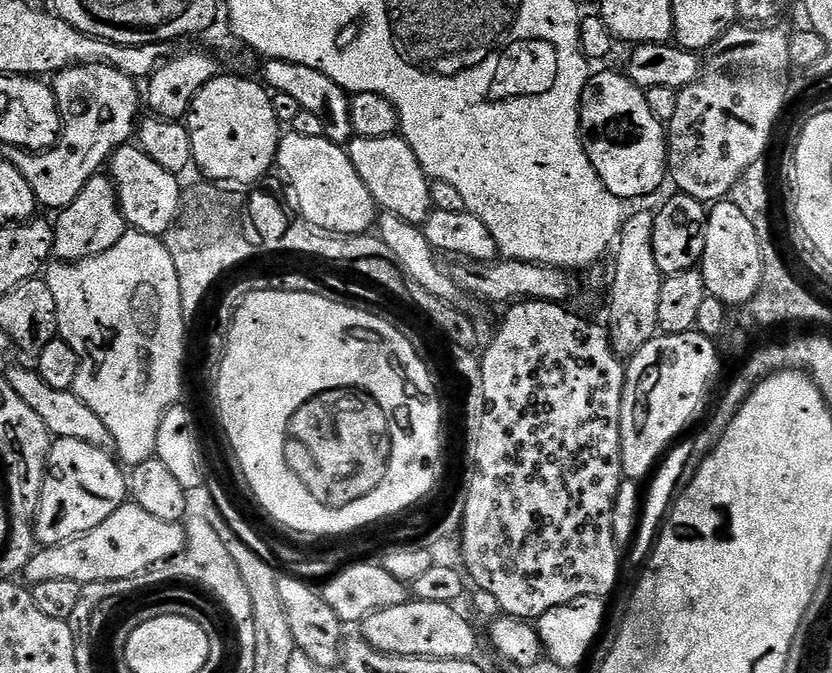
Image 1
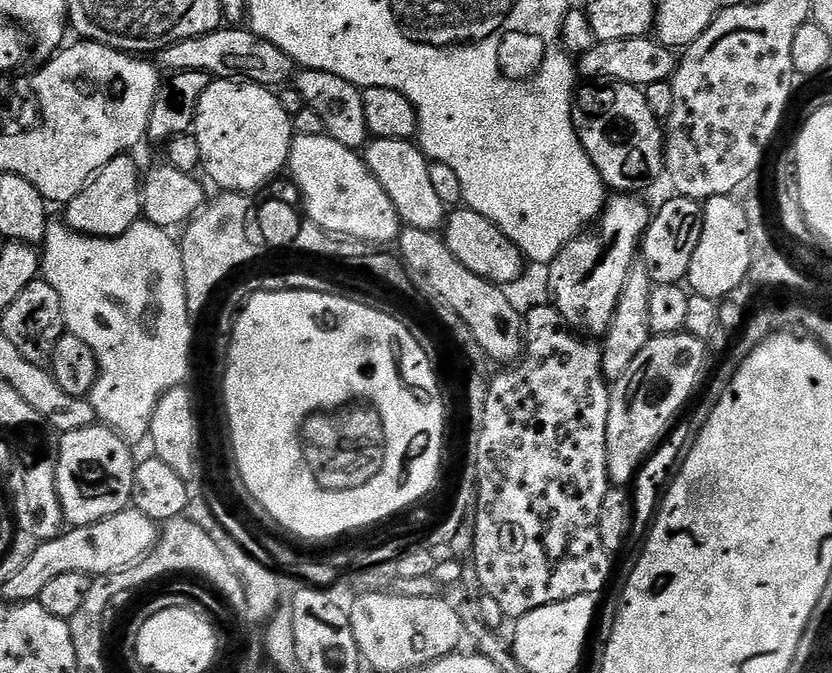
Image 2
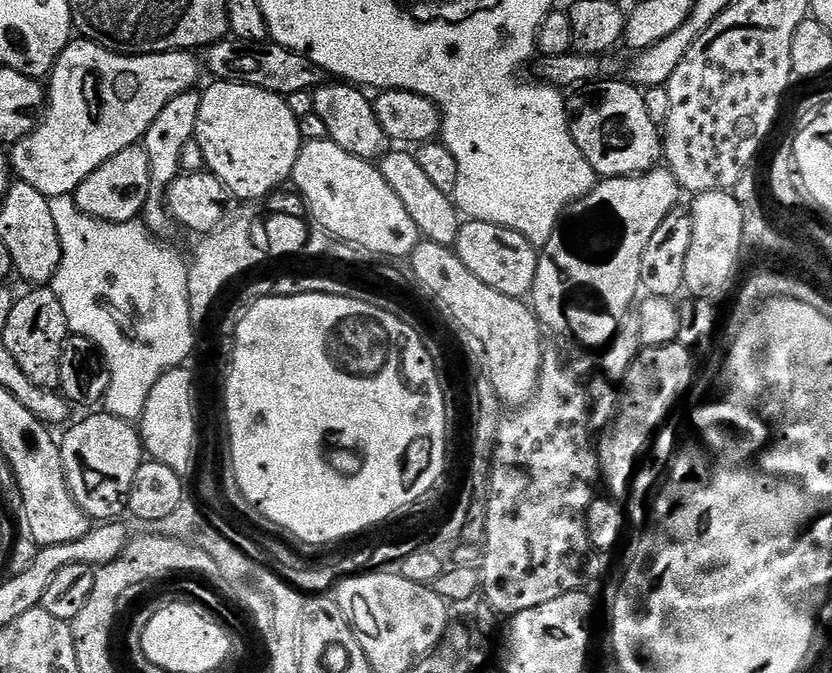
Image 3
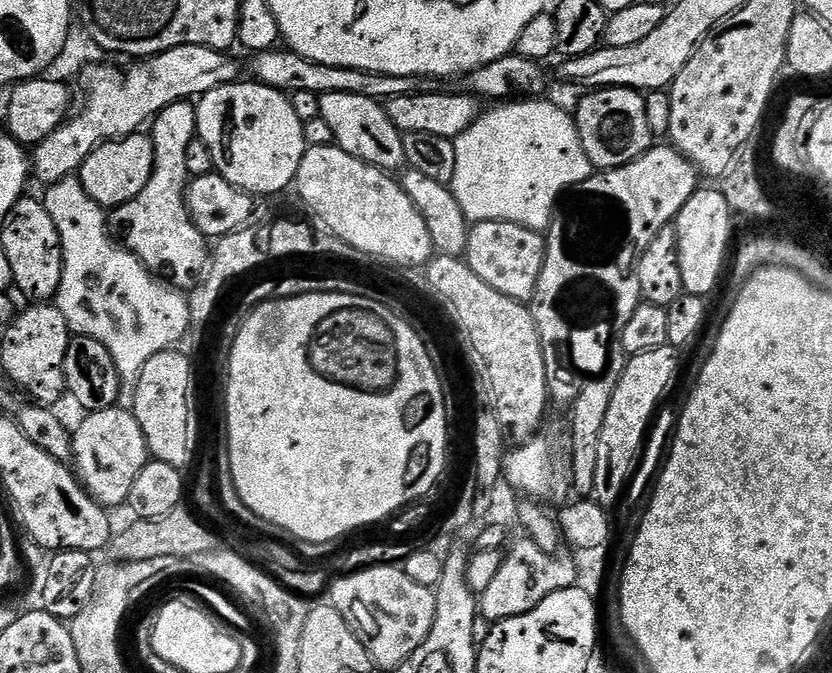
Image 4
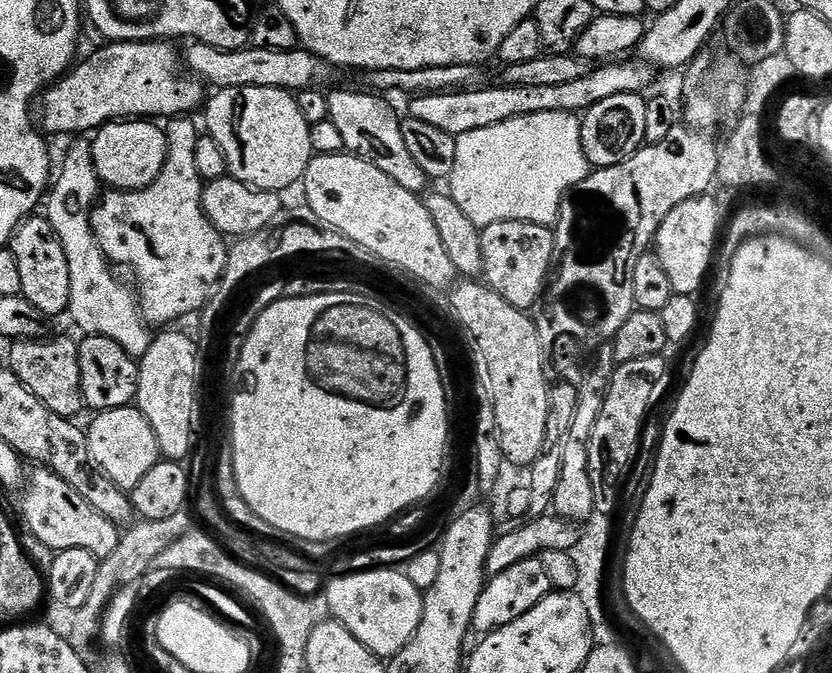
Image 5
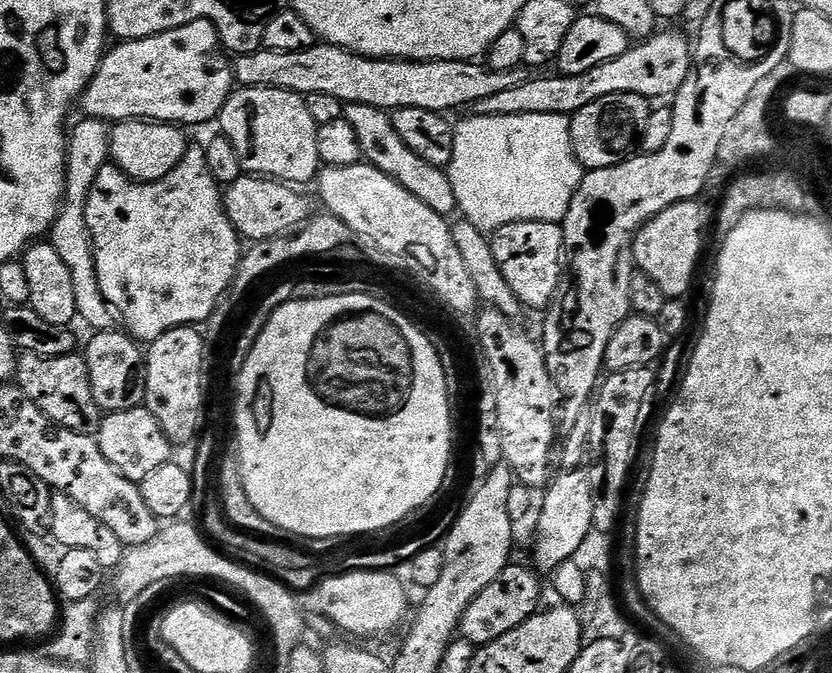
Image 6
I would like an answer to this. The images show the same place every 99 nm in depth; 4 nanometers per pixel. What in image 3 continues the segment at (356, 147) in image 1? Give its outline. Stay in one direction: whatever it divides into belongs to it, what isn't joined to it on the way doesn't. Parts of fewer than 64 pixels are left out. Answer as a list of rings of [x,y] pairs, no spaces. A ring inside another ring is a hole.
[[[389,150],[387,154],[380,157],[378,167],[382,178],[386,178],[386,183],[390,185],[390,190],[394,190],[398,198],[402,198],[402,206],[406,206],[410,218],[414,218],[414,226],[418,226],[421,237],[452,248],[460,233],[462,213],[449,193],[438,190],[438,186],[430,182],[422,166],[418,166],[418,158],[408,150]]]

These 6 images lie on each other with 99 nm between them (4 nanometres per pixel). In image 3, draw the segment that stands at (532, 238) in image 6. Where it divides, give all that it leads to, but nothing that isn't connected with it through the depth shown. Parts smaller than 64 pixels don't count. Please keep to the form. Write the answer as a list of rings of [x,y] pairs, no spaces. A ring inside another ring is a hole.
[[[468,220],[461,223],[454,251],[458,258],[462,258],[462,266],[466,266],[466,270],[470,270],[470,274],[476,275],[481,282],[486,282],[486,286],[502,294],[510,294],[510,298],[515,300],[527,297],[531,293],[534,274],[538,274],[540,265],[540,252],[537,245],[522,238],[522,234],[506,226]]]

